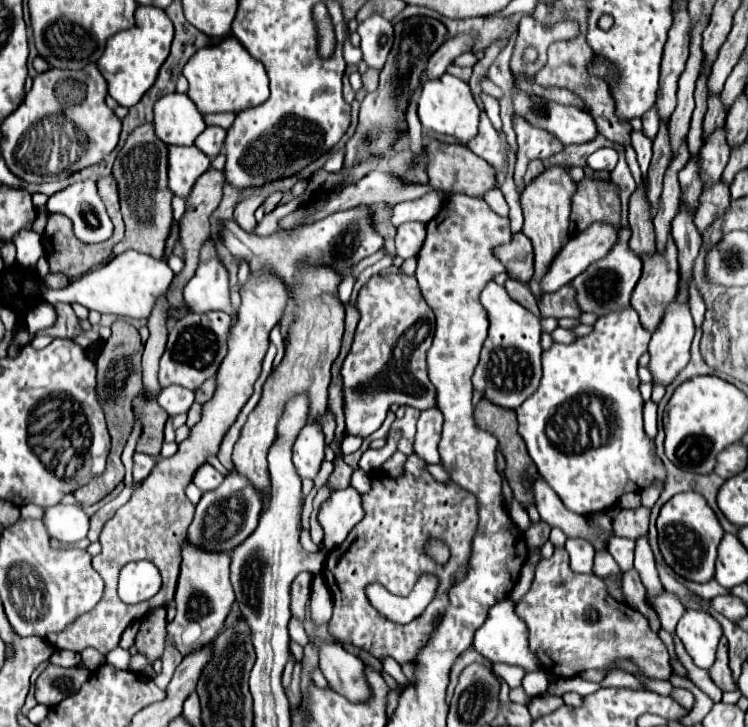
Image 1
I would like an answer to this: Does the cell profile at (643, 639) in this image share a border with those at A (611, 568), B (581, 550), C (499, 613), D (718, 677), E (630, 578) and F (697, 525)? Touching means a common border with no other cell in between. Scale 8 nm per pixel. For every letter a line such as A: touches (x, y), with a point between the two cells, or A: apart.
A: touches (598, 576)
B: touches (571, 567)
C: touches (528, 636)
D: apart
E: touches (644, 615)
F: apart

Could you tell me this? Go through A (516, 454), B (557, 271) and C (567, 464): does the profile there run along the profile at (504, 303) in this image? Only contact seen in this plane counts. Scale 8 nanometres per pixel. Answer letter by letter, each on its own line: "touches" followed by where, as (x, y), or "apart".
A: touches (497, 405)
B: apart
C: touches (539, 383)

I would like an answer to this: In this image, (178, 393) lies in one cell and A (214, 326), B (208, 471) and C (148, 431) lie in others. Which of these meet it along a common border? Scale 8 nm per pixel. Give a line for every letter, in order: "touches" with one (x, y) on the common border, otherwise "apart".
A: touches (179, 386)
B: apart
C: touches (161, 407)

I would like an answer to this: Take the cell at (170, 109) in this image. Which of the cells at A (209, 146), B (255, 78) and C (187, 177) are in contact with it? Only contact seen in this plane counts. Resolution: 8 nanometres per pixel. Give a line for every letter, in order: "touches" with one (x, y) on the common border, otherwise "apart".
A: touches (199, 134)
B: touches (194, 103)
C: touches (180, 144)

